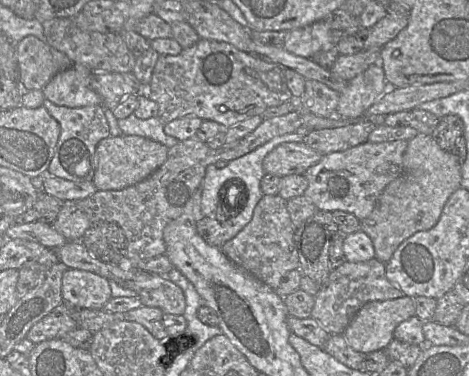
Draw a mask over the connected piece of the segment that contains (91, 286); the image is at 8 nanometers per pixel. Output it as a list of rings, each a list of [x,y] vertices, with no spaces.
[[[67,269],[62,278],[63,303],[79,309],[102,310],[112,298],[109,280],[93,272]]]

